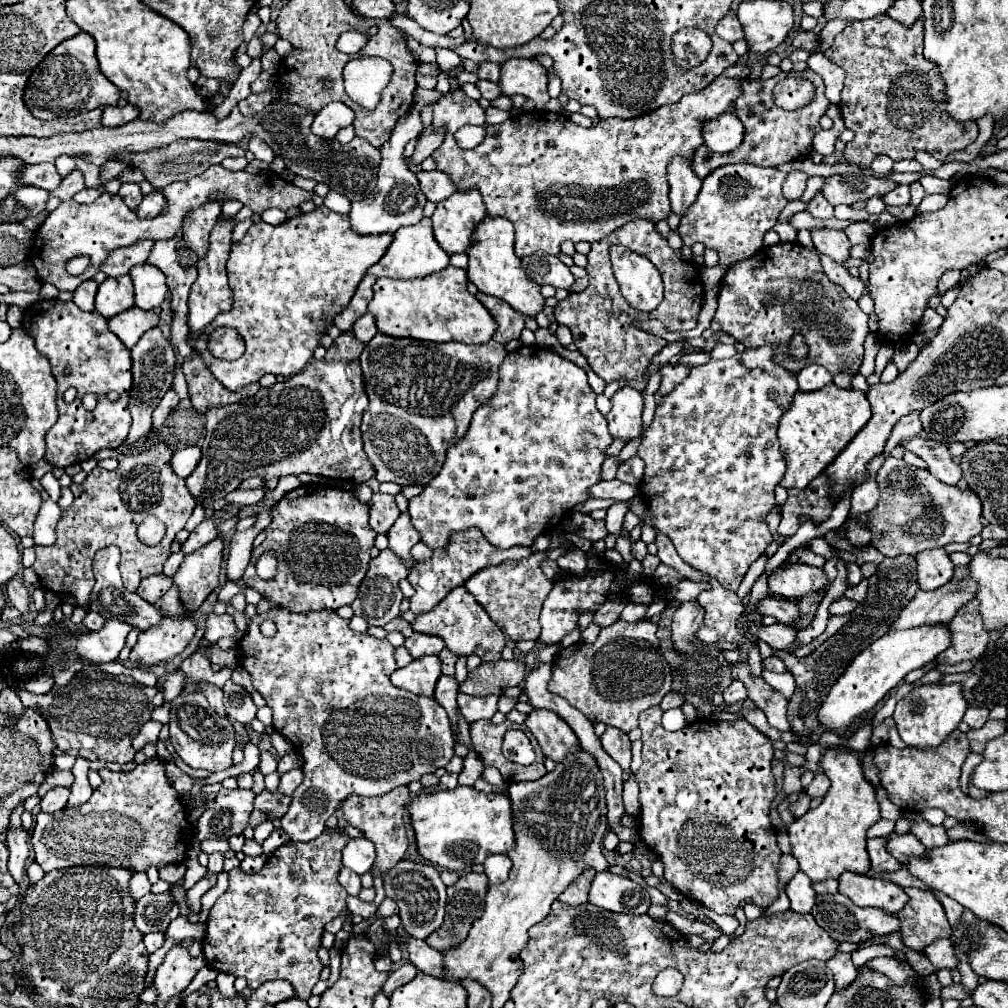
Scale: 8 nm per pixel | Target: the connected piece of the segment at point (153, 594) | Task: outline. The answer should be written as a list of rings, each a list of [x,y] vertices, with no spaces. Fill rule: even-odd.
[[[151,575],[151,577],[145,577],[139,587],[137,587],[137,593],[147,601],[147,603],[157,603],[167,591],[169,587],[173,585],[173,579],[167,577],[167,575]]]

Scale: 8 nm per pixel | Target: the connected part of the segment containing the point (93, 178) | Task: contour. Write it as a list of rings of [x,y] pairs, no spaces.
[[[73,157],[79,171],[83,173],[83,179],[85,179],[85,187],[93,187],[93,189],[99,189],[101,183],[99,183],[99,167],[91,165],[88,161],[79,157]]]

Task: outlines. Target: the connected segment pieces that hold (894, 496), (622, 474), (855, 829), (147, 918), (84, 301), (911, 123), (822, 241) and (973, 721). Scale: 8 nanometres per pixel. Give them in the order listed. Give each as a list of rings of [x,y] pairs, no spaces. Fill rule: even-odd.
[[[889,457],[877,471],[877,483],[881,497],[877,507],[867,513],[867,529],[871,531],[871,545],[883,557],[917,555],[925,549],[965,543],[983,529],[979,521],[981,499],[971,489],[939,483],[927,469],[917,469],[903,459]]]
[[[639,457],[629,459],[627,463],[623,463],[617,469],[617,479],[623,481],[623,483],[629,483],[629,485],[639,485],[641,479],[643,479],[643,465],[645,463]]]
[[[829,749],[821,759],[821,767],[831,779],[831,787],[821,805],[809,809],[803,817],[787,827],[793,849],[791,853],[799,861],[799,869],[809,875],[811,881],[825,881],[829,877],[839,879],[839,875],[845,871],[867,873],[871,867],[865,849],[867,829],[881,819],[875,789],[863,777],[861,763],[853,753],[839,753]]]
[[[147,893],[137,901],[135,909],[135,927],[147,935],[151,931],[167,931],[169,923],[179,915],[179,905],[171,899],[171,893],[155,895]]]
[[[93,279],[83,281],[75,291],[73,291],[73,303],[81,309],[81,311],[89,311],[93,313],[93,301],[95,301],[95,293],[97,293],[97,283]]]
[[[887,15],[853,21],[835,37],[835,43],[825,51],[825,57],[847,71],[845,87],[841,91],[841,101],[837,107],[841,111],[845,127],[855,133],[855,139],[847,143],[845,159],[841,159],[841,163],[847,161],[869,167],[877,155],[887,155],[893,161],[903,161],[915,159],[917,151],[927,151],[937,161],[945,161],[949,153],[965,149],[977,139],[977,123],[957,123],[945,115],[945,83],[939,77],[937,67],[923,57],[923,21],[909,29]]]
[[[813,229],[813,245],[819,253],[831,257],[835,263],[845,265],[845,261],[851,257],[851,243],[847,239],[847,235],[843,231],[835,231],[835,229]]]
[[[967,707],[965,717],[963,717],[963,721],[975,729],[983,727],[987,719],[989,719],[989,709],[985,709],[985,707]]]

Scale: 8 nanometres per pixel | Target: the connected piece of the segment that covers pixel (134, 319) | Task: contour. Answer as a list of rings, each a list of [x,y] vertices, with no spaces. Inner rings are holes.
[[[135,305],[129,311],[123,311],[119,315],[113,315],[107,321],[109,329],[115,335],[119,335],[121,343],[127,349],[131,349],[143,337],[145,331],[157,327],[157,323],[159,323],[159,307],[155,307],[151,311],[143,311],[143,309],[135,307]]]

